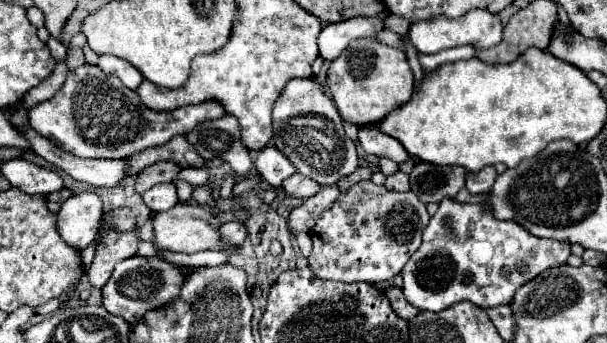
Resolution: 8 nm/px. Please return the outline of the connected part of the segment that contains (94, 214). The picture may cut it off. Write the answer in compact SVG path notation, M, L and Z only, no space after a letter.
M88 191L72 195L60 207L58 231L66 243L82 251L96 239L102 213L102 201L96 193Z

